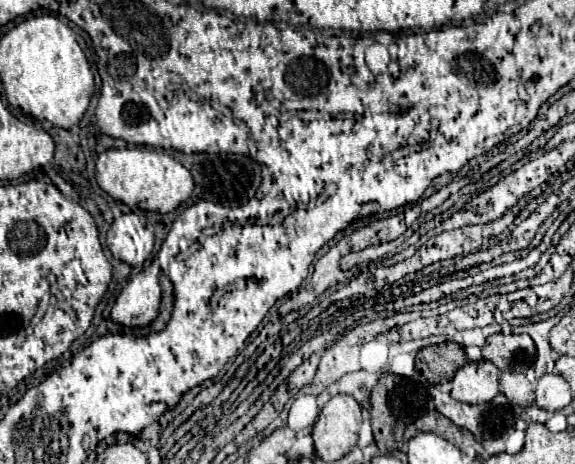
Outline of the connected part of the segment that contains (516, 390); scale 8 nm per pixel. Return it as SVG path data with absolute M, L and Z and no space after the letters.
M504 371L500 377L500 391L520 407L530 407L534 403L534 385L524 373Z

